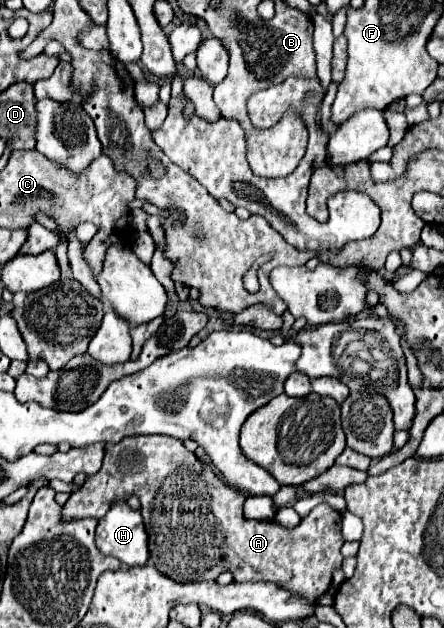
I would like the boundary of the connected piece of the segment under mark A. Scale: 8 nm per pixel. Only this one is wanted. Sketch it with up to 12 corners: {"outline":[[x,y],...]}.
{"outline":[[168,435],[126,437],[62,519],[140,499],[150,563],[178,583],[270,581],[316,603],[342,515],[288,529]]}

